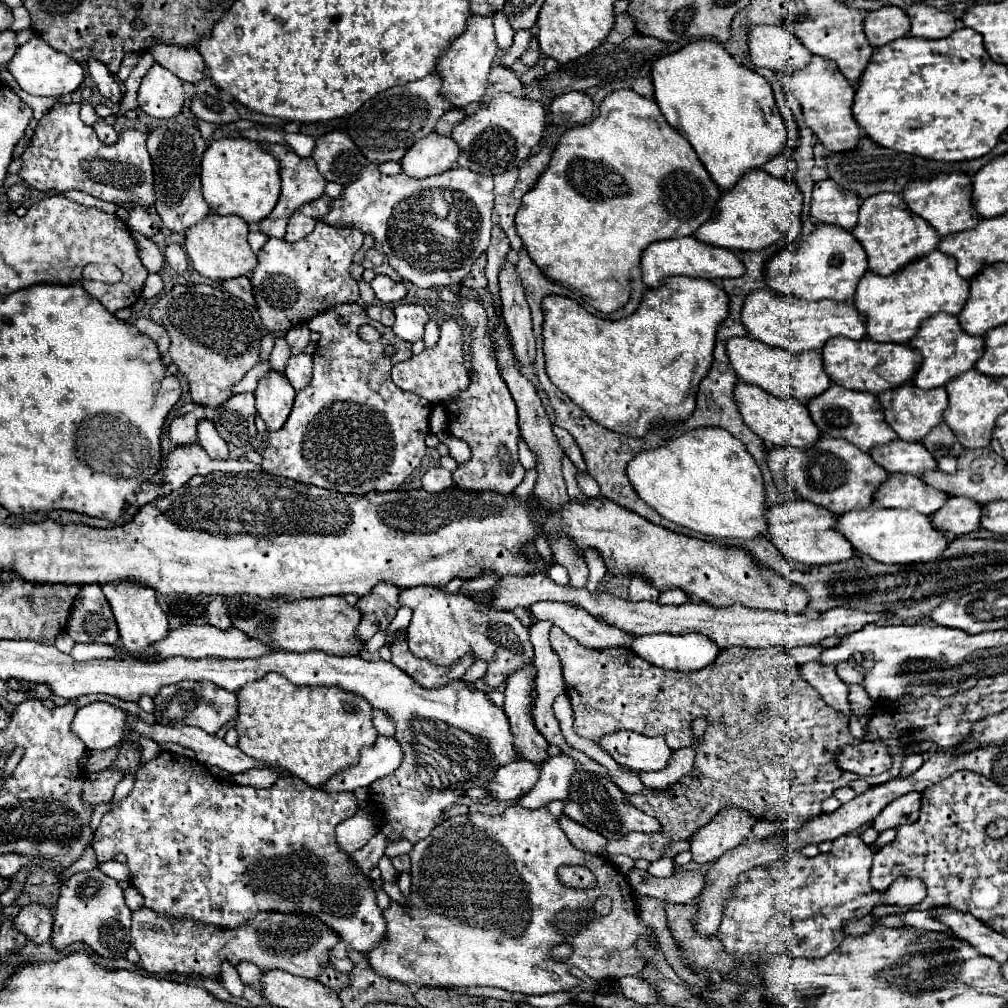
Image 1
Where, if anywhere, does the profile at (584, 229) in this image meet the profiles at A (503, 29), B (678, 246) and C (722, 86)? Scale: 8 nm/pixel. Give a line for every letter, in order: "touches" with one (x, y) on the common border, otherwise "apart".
A: apart
B: touches (661, 240)
C: touches (689, 143)

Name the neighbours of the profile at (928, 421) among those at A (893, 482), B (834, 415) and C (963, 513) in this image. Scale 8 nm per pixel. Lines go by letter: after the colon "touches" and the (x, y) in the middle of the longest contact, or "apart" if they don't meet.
A: apart
B: touches (885, 418)
C: apart

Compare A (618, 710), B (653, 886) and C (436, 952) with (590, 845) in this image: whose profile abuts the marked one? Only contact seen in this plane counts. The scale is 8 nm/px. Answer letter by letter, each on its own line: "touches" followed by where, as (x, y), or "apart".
A: touches (605, 849)
B: apart
C: touches (575, 845)

